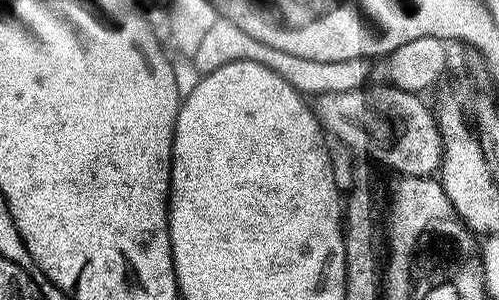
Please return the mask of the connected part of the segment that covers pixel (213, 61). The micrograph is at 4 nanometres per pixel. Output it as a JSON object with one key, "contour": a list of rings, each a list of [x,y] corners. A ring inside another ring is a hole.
{"contour":[[[219,16],[214,25],[206,31],[202,41],[191,54],[191,61],[200,74],[218,69],[219,66],[235,61],[255,61],[274,70],[288,85],[305,96],[318,96],[323,93],[345,93],[359,89],[368,83],[372,61],[368,57],[343,59],[341,62],[317,62],[311,58],[296,57],[284,53],[267,43],[259,42],[235,26],[229,19]]]}

